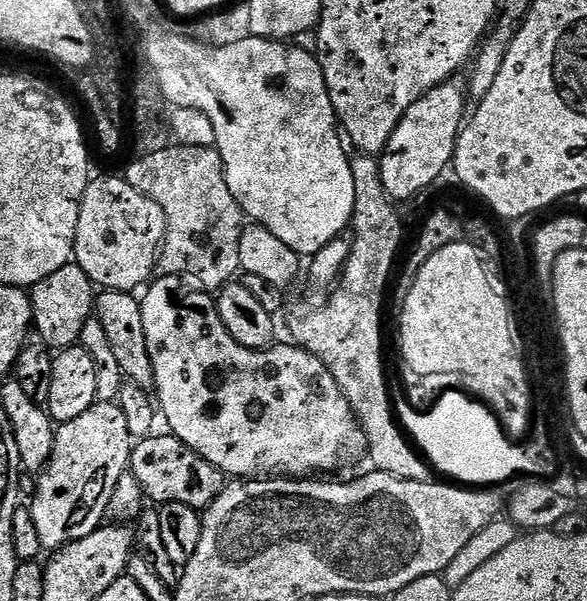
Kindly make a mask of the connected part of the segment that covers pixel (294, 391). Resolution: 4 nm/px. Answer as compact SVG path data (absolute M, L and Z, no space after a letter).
M157 277L143 291L143 294L145 294L144 296L142 294L139 301L142 310L143 327L146 328L146 343L150 360L153 361L154 398L158 403L158 410L162 415L163 421L164 418L168 421L167 429L175 438L182 440L182 444L186 444L194 452L198 452L198 456L210 460L210 464L218 467L225 476L231 476L236 480L248 480L253 476L287 476L304 480L312 475L327 475L324 474L327 470L336 470L339 466L348 466L351 462L358 461L360 457L363 459L367 455L368 438L364 434L364 429L357 422L356 413L352 411L346 396L338 388L334 376L330 376L326 364L322 364L322 360L318 360L318 356L314 356L308 350L304 350L301 346L295 344L287 344L288 346L272 344L262 350L251 350L242 344L238 344L234 340L234 336L230 336L230 332L226 332L226 328L222 324L222 316L216 307L216 298L213 295L208 295L211 293L184 294L181 298L176 298L175 292L172 291L172 282L173 279L171 277Z

